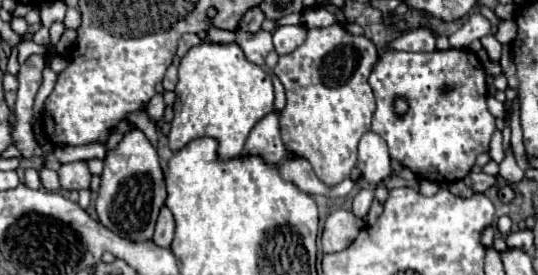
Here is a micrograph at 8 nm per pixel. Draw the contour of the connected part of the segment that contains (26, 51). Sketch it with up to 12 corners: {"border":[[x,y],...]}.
{"border":[[20,42],[18,63],[21,65],[32,54],[43,55],[48,47],[28,46],[28,42]]}

